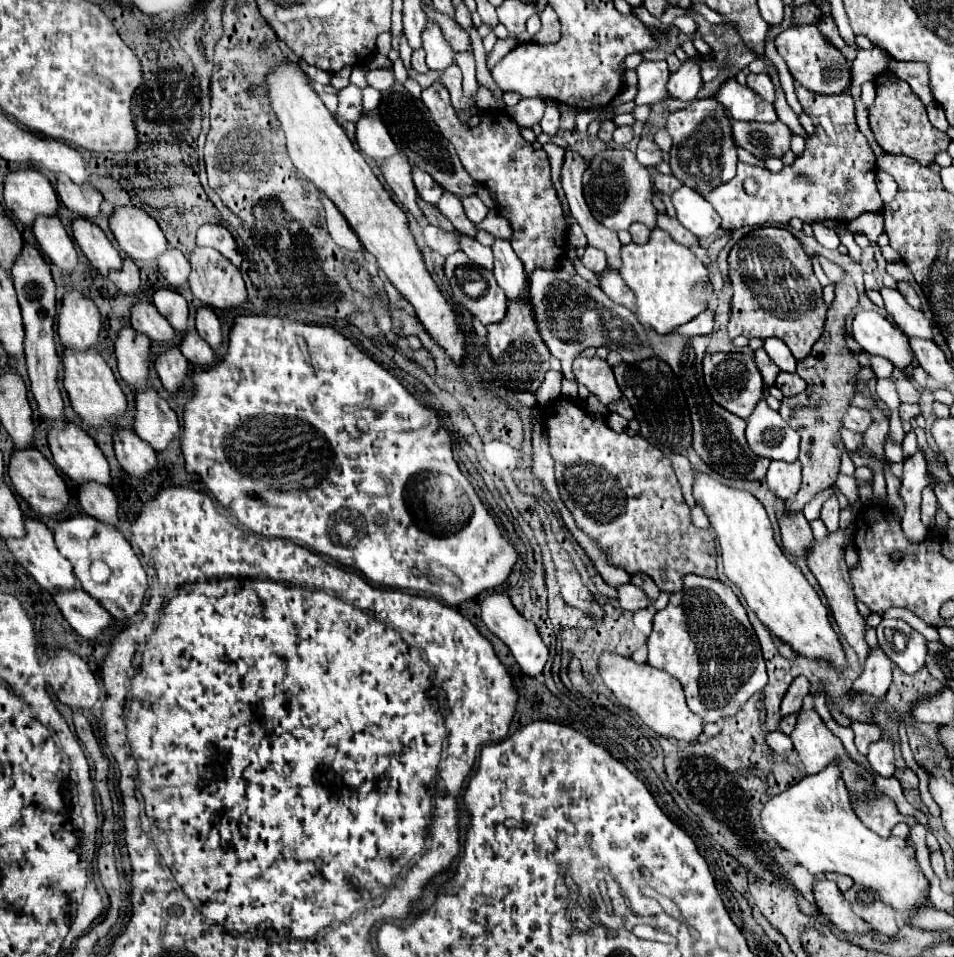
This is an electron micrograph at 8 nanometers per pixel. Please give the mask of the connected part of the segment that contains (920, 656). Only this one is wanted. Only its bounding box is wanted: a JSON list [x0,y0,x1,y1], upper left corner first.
[876,619,928,673]

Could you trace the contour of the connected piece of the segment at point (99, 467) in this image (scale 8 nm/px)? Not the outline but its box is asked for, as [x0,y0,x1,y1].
[48,421,110,483]

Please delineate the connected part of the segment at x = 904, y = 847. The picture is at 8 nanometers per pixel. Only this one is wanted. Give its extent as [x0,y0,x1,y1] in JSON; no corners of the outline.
[762,763,930,925]

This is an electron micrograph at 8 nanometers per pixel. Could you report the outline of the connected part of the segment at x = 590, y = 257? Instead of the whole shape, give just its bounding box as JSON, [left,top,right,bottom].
[582,245,606,275]

